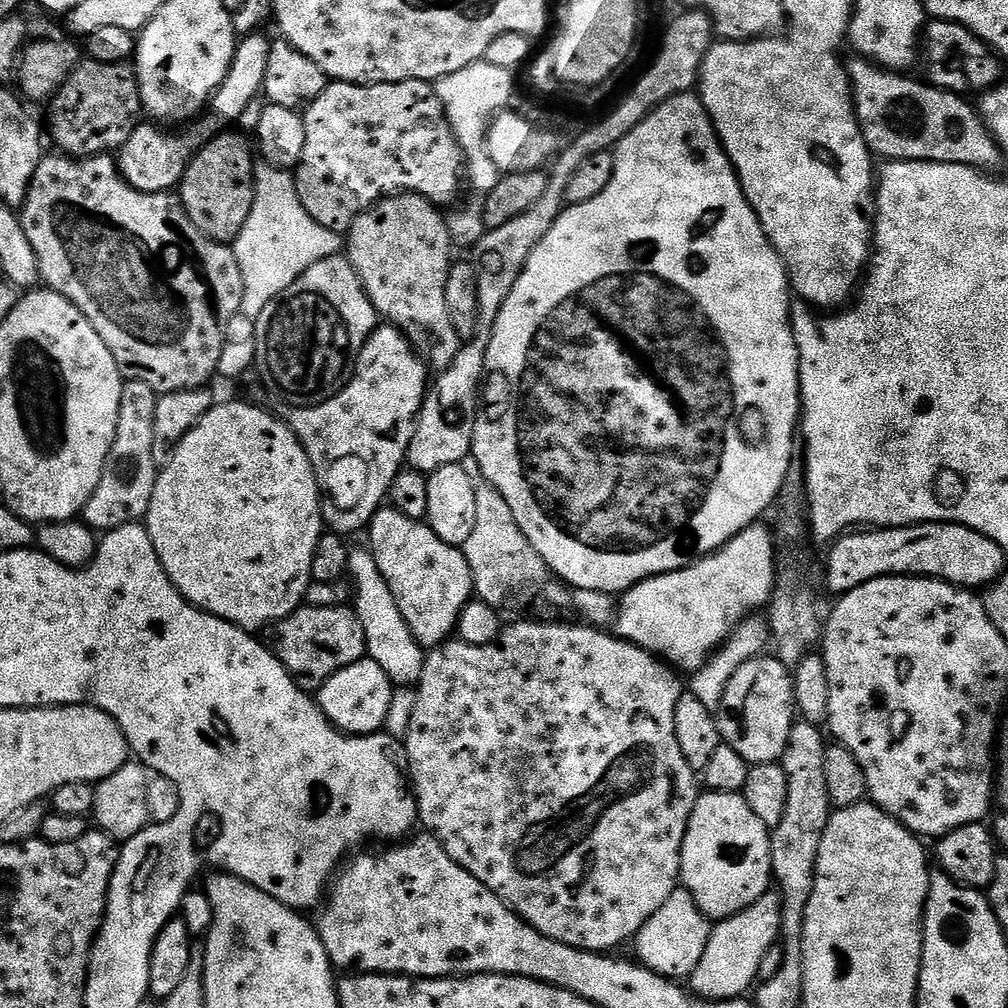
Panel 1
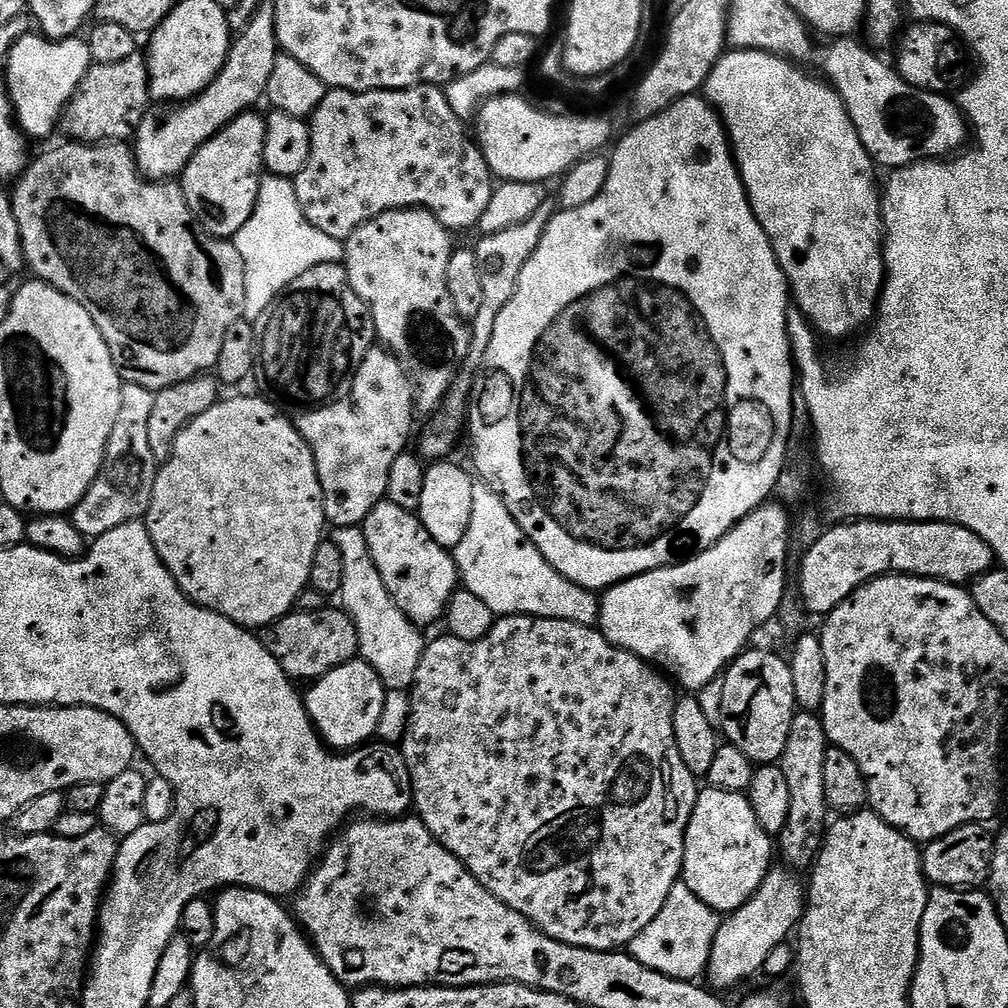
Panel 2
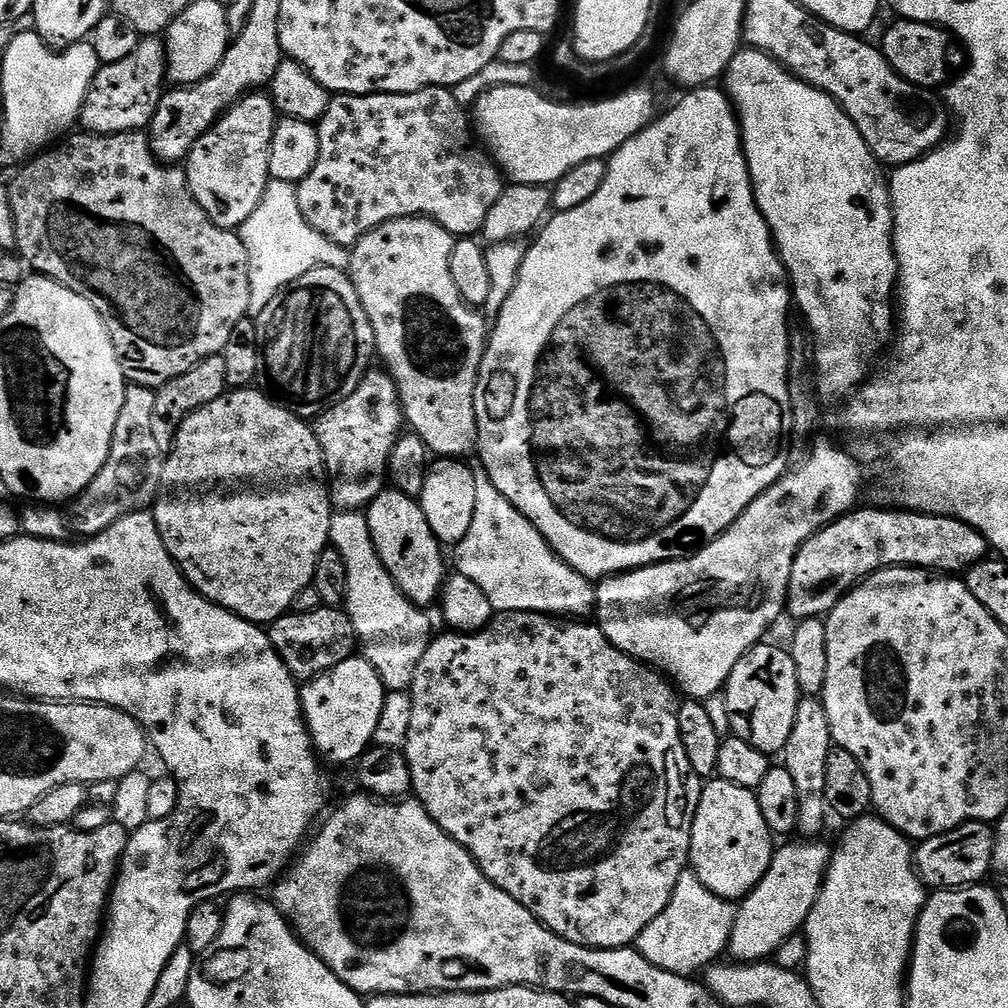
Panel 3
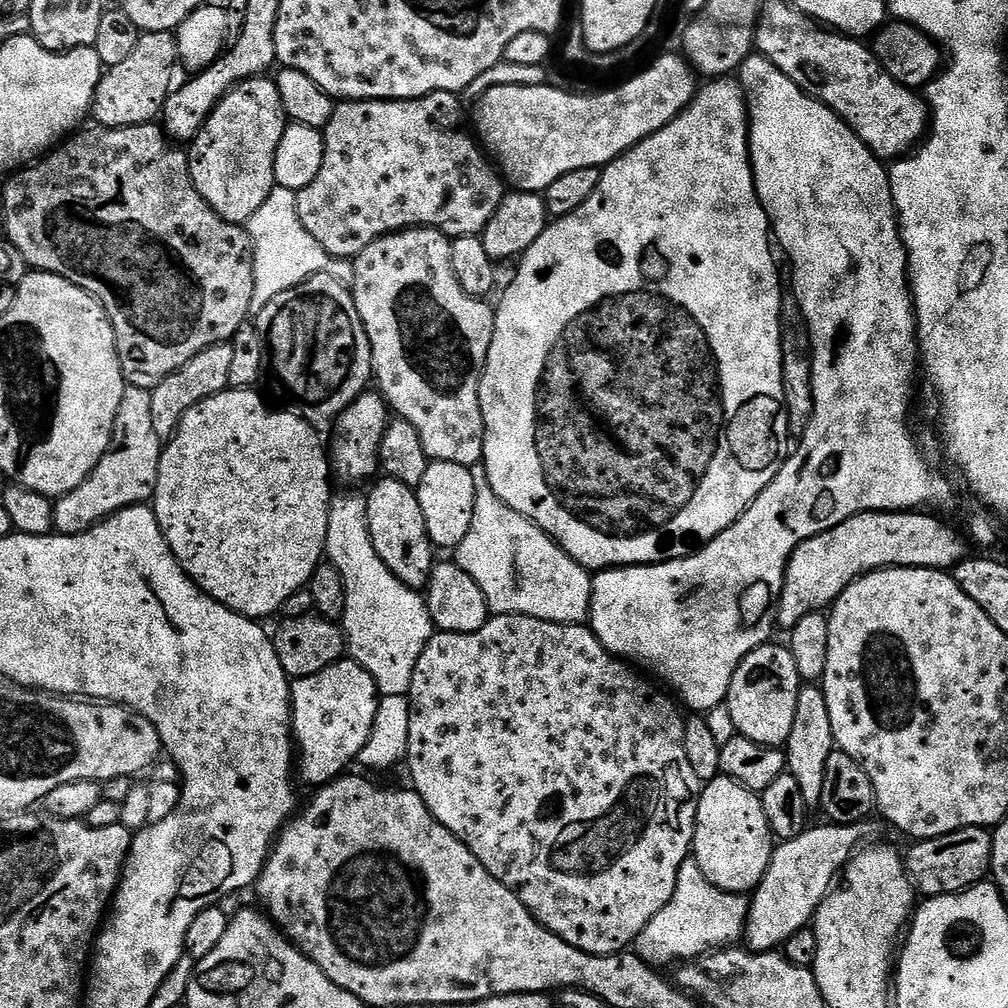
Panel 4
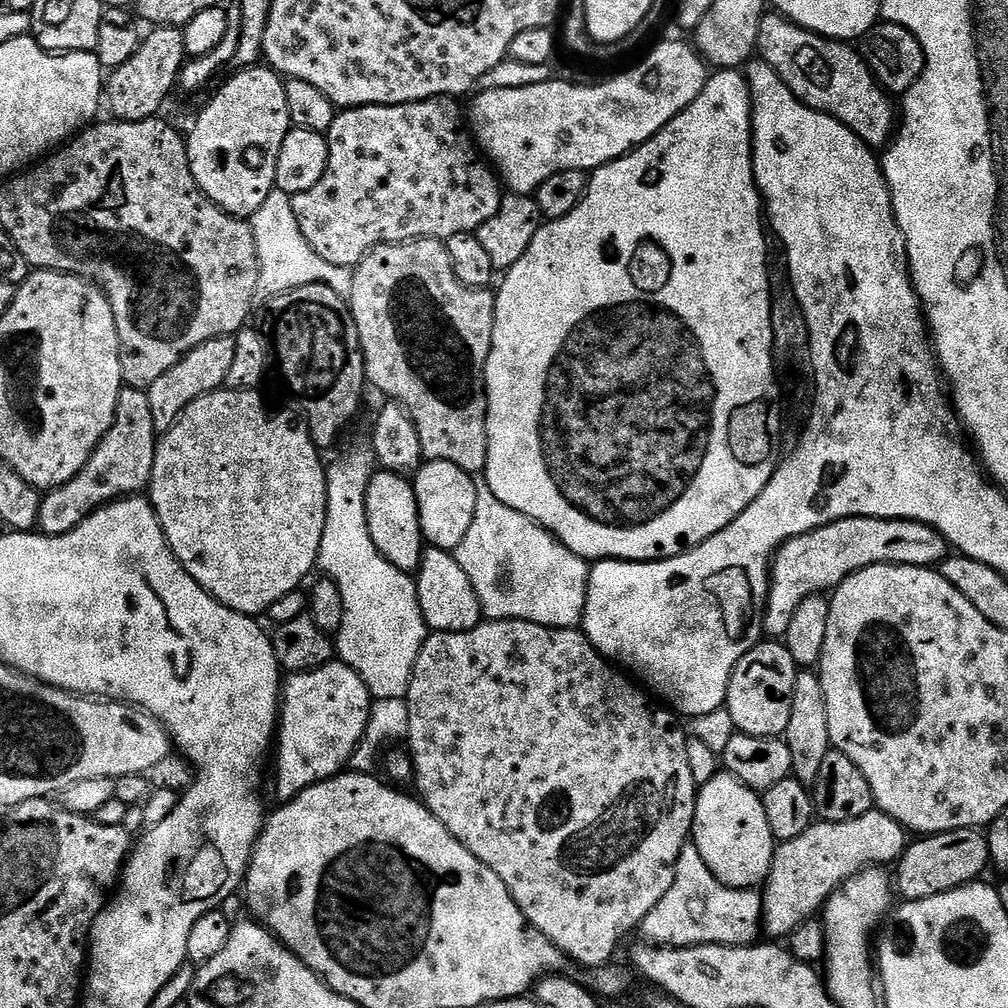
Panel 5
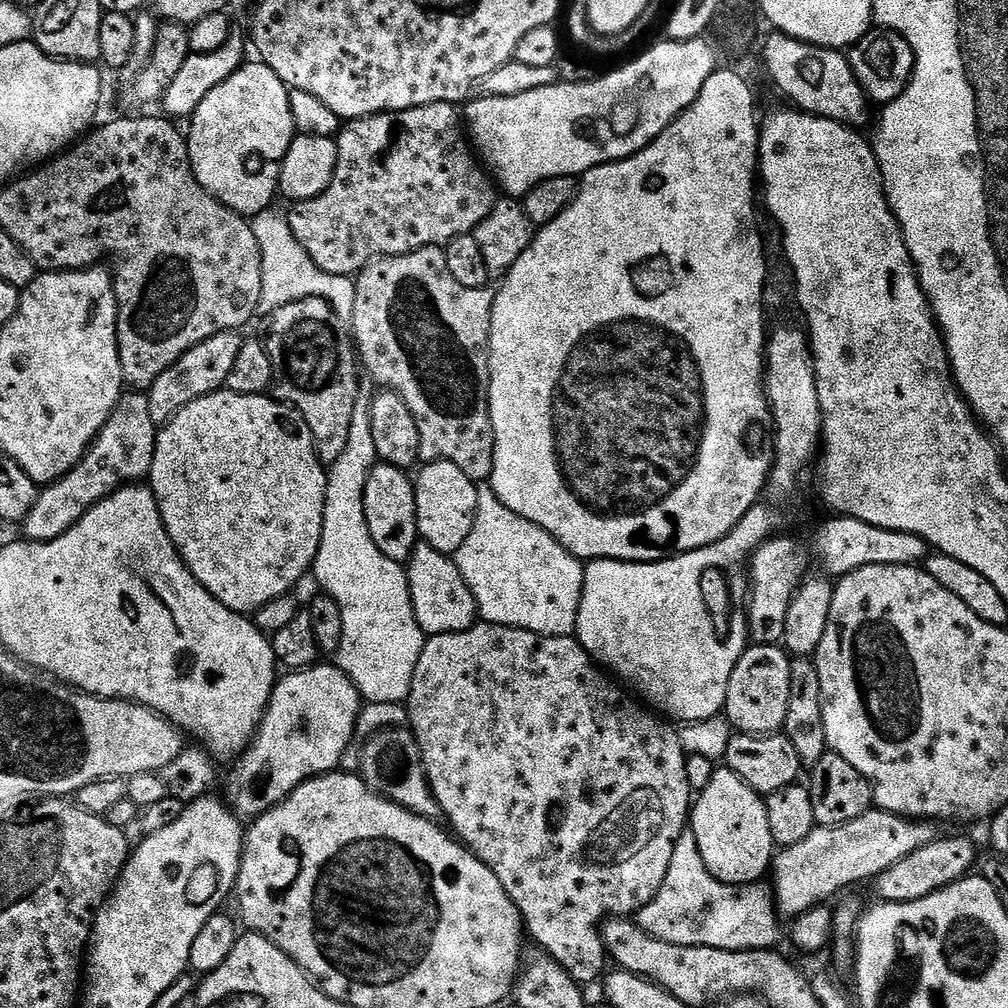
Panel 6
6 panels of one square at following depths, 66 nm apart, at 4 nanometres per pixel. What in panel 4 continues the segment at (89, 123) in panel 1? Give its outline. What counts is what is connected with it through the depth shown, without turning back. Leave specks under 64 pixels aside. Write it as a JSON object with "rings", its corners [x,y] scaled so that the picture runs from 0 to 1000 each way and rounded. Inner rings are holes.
{"rings":[[[145,32],[137,38],[137,46],[117,65],[106,68],[100,74],[97,81],[97,89],[91,98],[90,118],[101,127],[124,127],[125,125],[137,125],[138,123],[152,122],[162,112],[163,102],[167,92],[173,86],[171,70],[177,67],[177,46],[175,38],[169,32]]]}

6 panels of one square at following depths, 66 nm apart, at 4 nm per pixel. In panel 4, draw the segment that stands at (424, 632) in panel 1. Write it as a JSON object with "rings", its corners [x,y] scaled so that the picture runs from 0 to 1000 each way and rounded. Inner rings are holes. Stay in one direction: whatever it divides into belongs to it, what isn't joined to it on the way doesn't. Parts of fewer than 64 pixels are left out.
{"rings":[[[384,474],[374,475],[369,482],[369,489],[364,489],[363,499],[365,525],[371,538],[371,546],[375,554],[379,554],[379,558],[383,558],[386,565],[403,581],[414,585],[420,584],[424,580],[425,570],[429,568],[431,541],[425,533],[413,486],[399,478]]]}

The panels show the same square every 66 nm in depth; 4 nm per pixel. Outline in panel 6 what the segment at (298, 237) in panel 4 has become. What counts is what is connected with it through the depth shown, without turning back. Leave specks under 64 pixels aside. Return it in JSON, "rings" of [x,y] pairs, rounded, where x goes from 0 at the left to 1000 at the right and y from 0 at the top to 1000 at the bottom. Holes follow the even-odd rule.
{"rings":[[[267,208],[257,210],[249,215],[252,236],[256,236],[256,248],[260,248],[260,296],[258,310],[269,312],[288,300],[296,300],[300,296],[319,296],[333,309],[338,318],[348,318],[351,312],[351,296],[353,295],[353,279],[347,274],[323,272],[323,268],[315,268],[312,264],[312,256],[300,248],[300,242],[288,228],[286,215],[280,209]]]}

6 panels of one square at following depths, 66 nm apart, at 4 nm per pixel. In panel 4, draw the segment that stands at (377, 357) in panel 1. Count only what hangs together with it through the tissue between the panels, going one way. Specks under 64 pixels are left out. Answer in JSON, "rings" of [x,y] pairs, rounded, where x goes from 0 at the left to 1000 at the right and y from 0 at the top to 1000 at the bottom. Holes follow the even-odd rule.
{"rings":[[[373,387],[362,388],[338,413],[333,414],[328,426],[329,444],[327,440],[327,464],[332,475],[334,472],[345,480],[357,480],[360,476],[368,477],[374,471],[377,462],[377,438],[386,416],[387,406]]]}

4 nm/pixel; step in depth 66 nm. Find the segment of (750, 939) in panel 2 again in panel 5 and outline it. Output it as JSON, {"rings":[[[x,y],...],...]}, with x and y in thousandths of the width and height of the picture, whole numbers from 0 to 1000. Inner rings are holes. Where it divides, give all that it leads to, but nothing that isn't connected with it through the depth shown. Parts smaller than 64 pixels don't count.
{"rings":[[[866,804],[855,808],[855,812],[843,812],[843,815],[823,815],[822,813],[808,815],[796,827],[792,827],[792,831],[777,834],[766,849],[762,872],[756,881],[757,928],[762,931],[782,930],[788,923],[788,919],[807,912],[816,902],[818,895],[825,890],[827,882],[832,881],[838,873],[844,873],[850,865],[862,859],[881,859],[881,856],[884,858],[892,854],[902,833],[902,826],[891,815],[887,815],[883,808]]]}

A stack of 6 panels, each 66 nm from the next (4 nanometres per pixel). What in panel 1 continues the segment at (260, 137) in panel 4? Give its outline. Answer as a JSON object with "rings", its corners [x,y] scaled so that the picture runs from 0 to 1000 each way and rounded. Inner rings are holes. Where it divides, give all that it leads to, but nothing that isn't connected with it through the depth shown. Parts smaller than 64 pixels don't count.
{"rings":[[[234,129],[219,131],[190,158],[178,181],[177,193],[188,220],[210,238],[233,239],[250,207],[255,160],[250,159],[252,147],[248,139],[246,144],[245,138],[245,134]]]}

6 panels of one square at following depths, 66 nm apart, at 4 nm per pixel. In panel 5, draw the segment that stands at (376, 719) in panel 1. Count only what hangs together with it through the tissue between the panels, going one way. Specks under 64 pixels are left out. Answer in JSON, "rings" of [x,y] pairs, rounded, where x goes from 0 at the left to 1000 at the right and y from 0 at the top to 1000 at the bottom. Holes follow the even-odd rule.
{"rings":[[[336,657],[287,670],[281,676],[272,731],[275,795],[288,795],[301,782],[342,765],[360,732],[369,697],[363,677],[350,663]]]}

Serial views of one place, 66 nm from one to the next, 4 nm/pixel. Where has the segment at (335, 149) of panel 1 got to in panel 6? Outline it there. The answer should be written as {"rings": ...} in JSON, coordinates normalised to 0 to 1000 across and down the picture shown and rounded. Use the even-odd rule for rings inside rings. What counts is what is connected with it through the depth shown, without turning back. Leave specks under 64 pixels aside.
{"rings":[[[431,101],[398,111],[376,111],[370,115],[346,119],[338,126],[332,140],[335,157],[331,165],[331,175],[325,188],[310,198],[299,198],[291,201],[289,203],[290,210],[285,211],[288,228],[292,228],[296,240],[300,242],[300,248],[304,248],[304,252],[308,252],[308,256],[312,256],[312,264],[315,264],[315,268],[323,268],[323,272],[352,275],[364,262],[377,257],[378,254],[398,254],[399,252],[407,252],[416,246],[431,246],[445,242],[450,236],[471,231],[478,216],[482,216],[482,212],[486,212],[486,208],[492,203],[493,188],[490,186],[485,172],[478,166],[477,160],[473,158],[466,146],[466,139],[462,134],[462,127],[458,122],[458,115],[453,104]]]}

